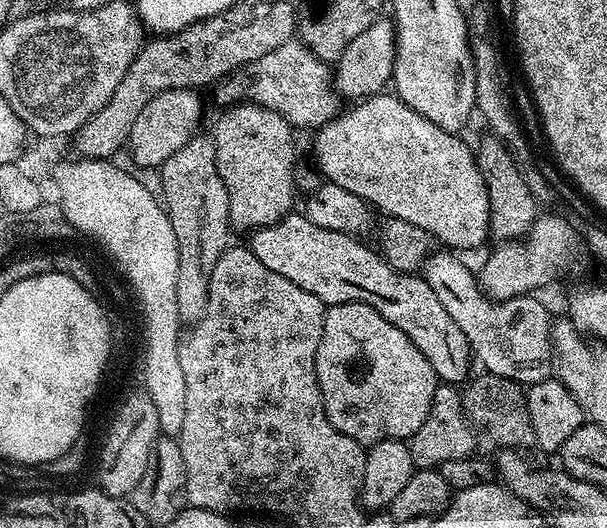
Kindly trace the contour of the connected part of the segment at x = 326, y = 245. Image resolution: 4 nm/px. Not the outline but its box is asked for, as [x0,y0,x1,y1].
[249,211,473,383]

